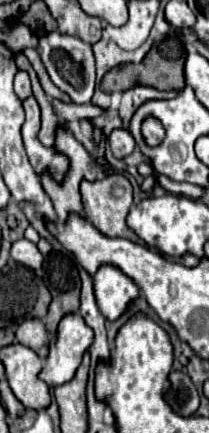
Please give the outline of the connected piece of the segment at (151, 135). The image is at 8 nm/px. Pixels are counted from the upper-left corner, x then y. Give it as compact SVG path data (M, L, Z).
M144 118L142 136L148 142L148 146L158 146L164 140L164 126L160 126L156 118Z

